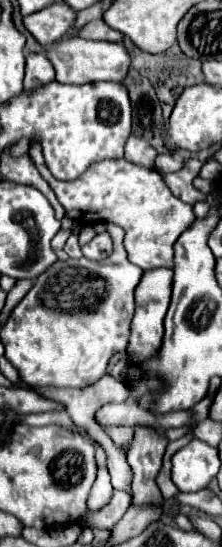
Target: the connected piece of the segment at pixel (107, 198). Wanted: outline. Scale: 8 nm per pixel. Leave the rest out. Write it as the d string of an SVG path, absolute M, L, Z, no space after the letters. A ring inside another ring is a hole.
M38 144L30 148L30 158L36 164L38 172L46 178L50 188L54 190L58 202L66 208L66 216L80 222L84 214L92 214L98 220L110 220L126 230L124 248L130 262L140 266L142 270L154 268L174 268L174 242L178 236L190 228L196 220L192 206L178 200L170 188L164 184L162 176L152 168L134 166L128 160L104 160L92 164L80 178L76 180L56 180L44 164L44 156Z

